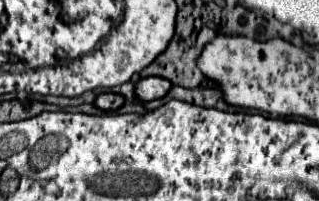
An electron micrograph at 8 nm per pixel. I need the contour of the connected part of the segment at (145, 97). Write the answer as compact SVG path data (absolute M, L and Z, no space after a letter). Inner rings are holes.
M146 77L142 81L136 83L136 95L142 101L152 101L152 99L160 99L170 91L172 83L168 79L162 77Z

